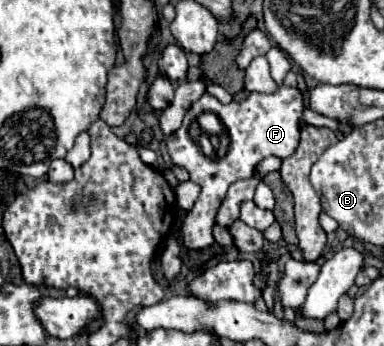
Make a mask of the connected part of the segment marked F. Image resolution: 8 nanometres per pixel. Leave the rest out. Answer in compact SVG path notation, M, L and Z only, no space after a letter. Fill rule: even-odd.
M271 48L267 52L267 60L271 64L271 76L275 76L277 90L271 94L261 94L261 92L251 92L245 100L241 102L231 102L231 104L221 104L217 98L211 94L203 94L201 100L197 100L185 120L183 126L173 132L167 138L167 152L171 156L171 162L175 166L181 166L189 172L191 180L201 186L201 194L195 202L195 206L187 212L187 218L181 228L181 242L189 250L207 250L213 246L213 226L215 226L215 216L221 208L221 202L229 190L229 186L237 180L247 180L255 174L255 168L261 160L267 156L277 156L277 158L287 158L291 156L297 146L299 146L299 120L303 114L303 96L297 88L283 86L283 78L289 72L289 60L279 48ZM203 112L213 112L223 124L223 134L229 136L229 144L225 154L219 158L211 160L203 154L197 142L191 140L189 136L189 126L193 120L197 120Z

